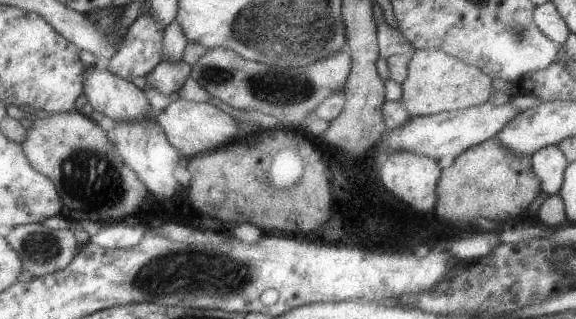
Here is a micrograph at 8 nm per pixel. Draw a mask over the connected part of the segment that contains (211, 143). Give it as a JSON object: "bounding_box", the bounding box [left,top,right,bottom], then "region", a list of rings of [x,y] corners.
{"bounding_box":[155,96,241,160],"region":[[[175,96],[165,110],[155,112],[155,120],[163,129],[169,144],[177,149],[183,160],[204,152],[217,150],[241,136],[237,123],[225,111],[210,103],[196,103]]]}

